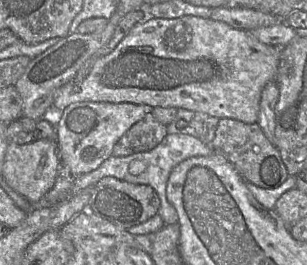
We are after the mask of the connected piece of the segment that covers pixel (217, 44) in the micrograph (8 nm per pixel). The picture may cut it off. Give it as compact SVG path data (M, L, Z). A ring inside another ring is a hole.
M182 16L179 18L162 19L162 18L150 18L143 20L140 23L135 24L129 33L122 39L122 41L116 46L116 48L109 54L95 57L93 55L88 60L88 71L82 80L78 80L74 77L70 82L59 88L53 99L52 106L46 111L42 119L47 119L51 122L52 114L53 116L61 112L70 104L83 101L91 102L110 102L110 103L133 103L138 105L147 105L149 107L174 107L188 109L193 112L203 112L209 116L214 116L219 119L230 118L239 120L247 124L256 123L258 120L258 114L260 109L260 99L261 93L265 85L270 81L275 81L278 65L280 59L280 48L272 45L267 45L261 43L255 37L253 37L250 32L242 29L236 29L230 25L215 21L210 18L201 18L197 16Z

